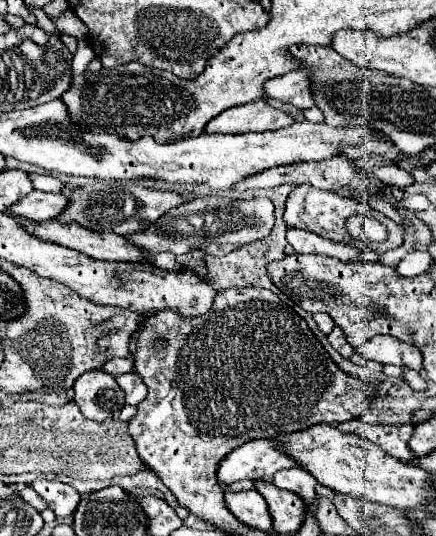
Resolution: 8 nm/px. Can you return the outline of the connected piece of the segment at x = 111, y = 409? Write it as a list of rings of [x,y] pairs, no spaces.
[[[95,369],[77,377],[73,385],[73,401],[79,405],[85,419],[105,421],[117,417],[125,405],[125,395],[113,375]]]

